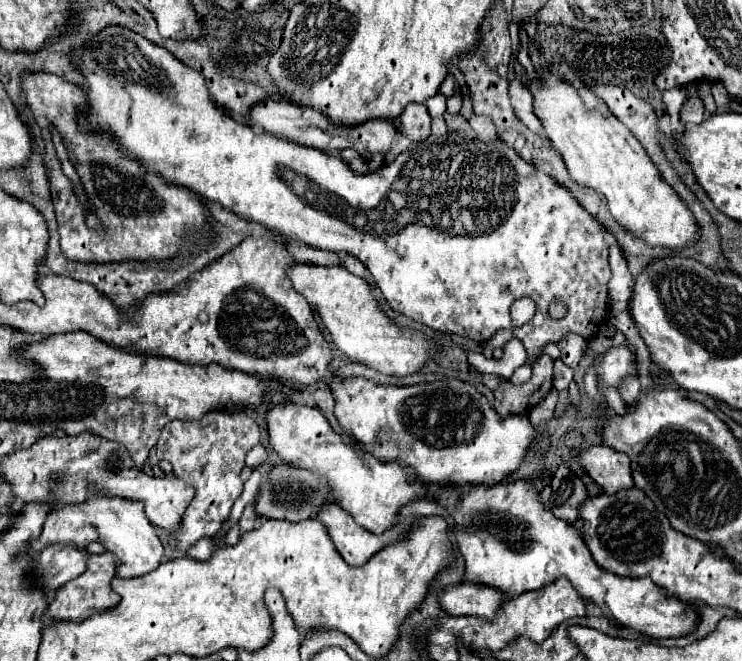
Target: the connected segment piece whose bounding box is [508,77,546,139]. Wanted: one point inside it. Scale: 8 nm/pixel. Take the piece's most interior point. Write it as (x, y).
(522, 101)

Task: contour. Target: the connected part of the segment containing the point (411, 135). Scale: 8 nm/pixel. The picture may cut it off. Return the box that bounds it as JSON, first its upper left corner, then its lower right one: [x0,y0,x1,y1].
[398,105,432,141]

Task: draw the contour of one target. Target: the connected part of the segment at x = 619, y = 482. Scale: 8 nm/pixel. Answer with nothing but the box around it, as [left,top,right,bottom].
[578,445,634,495]

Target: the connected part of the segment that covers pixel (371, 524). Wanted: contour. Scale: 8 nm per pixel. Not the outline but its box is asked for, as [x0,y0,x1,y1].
[266,403,428,533]

